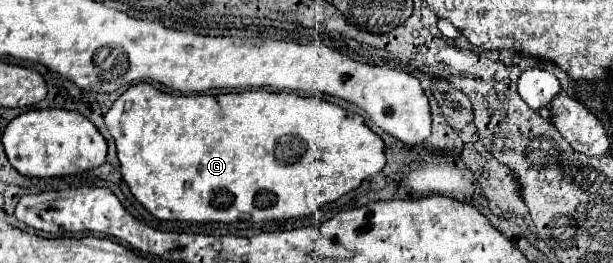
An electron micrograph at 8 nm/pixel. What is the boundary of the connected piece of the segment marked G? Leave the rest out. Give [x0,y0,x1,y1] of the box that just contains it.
[105,83,385,223]

